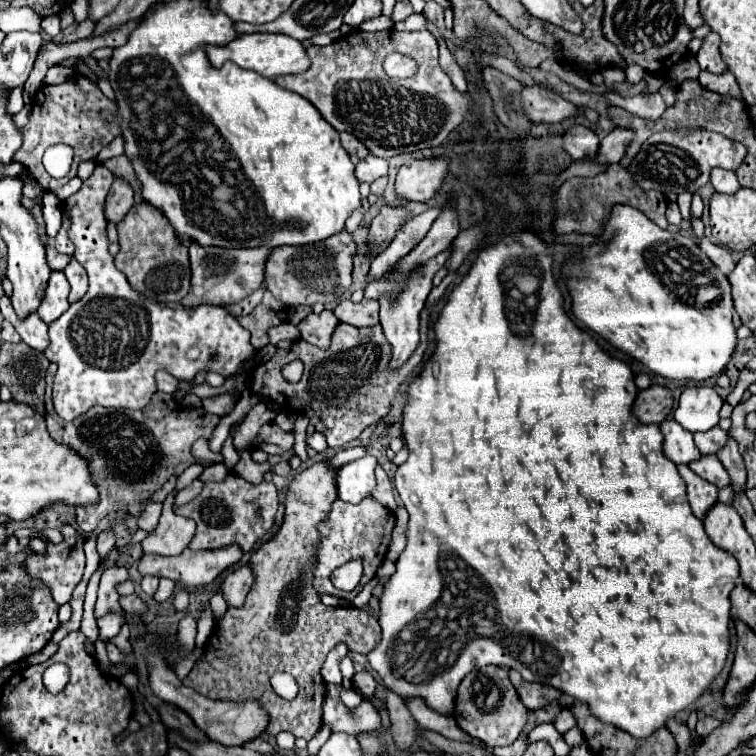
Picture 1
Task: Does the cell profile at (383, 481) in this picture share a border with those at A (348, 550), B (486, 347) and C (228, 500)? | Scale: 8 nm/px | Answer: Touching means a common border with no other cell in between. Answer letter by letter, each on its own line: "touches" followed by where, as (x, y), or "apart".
A: touches (382, 504)
B: touches (391, 482)
C: apart

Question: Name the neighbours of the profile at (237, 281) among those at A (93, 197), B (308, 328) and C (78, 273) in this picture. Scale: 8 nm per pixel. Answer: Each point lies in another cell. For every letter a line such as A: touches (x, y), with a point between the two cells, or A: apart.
A: touches (200, 304)
B: apart
C: apart

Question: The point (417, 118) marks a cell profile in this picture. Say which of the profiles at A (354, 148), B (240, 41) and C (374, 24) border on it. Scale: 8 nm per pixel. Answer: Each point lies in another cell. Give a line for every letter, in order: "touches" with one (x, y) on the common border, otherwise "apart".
A: touches (356, 138)
B: touches (300, 71)
C: touches (375, 30)

